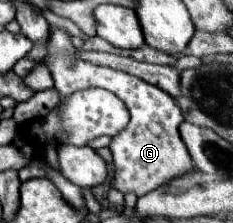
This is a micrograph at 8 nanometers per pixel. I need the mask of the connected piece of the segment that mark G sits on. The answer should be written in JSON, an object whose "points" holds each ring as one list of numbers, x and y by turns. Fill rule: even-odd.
{"points":[[51,26,47,42,43,42,47,48,47,56,43,60,55,80,55,88,59,90,61,98,69,96,71,92,97,86,111,90,115,96,119,96,131,112,129,126,113,136,113,142,109,146,115,164,113,186,121,192,135,192,139,196,165,184,165,180,175,178,175,174,185,174,185,170,191,170,191,156,187,148,183,148,183,140,179,136,179,124,183,120,183,114,177,102,161,88,151,86,137,76,109,66,95,66,83,58,77,58,77,50,71,38,73,36,67,30]]}

